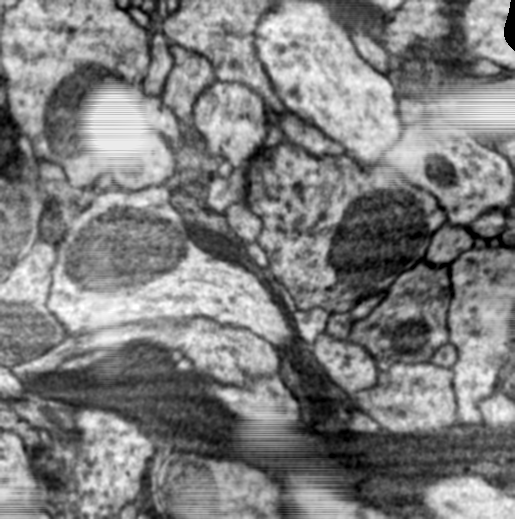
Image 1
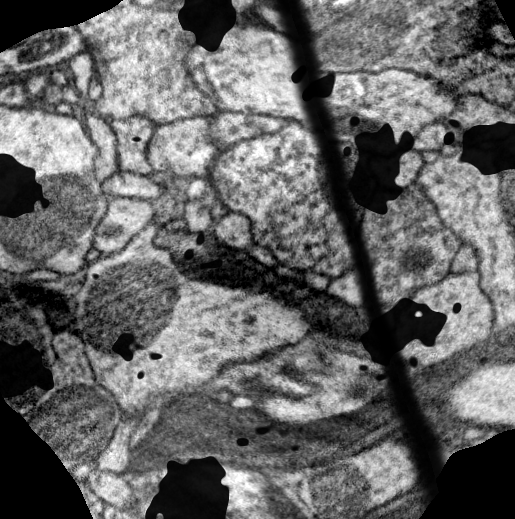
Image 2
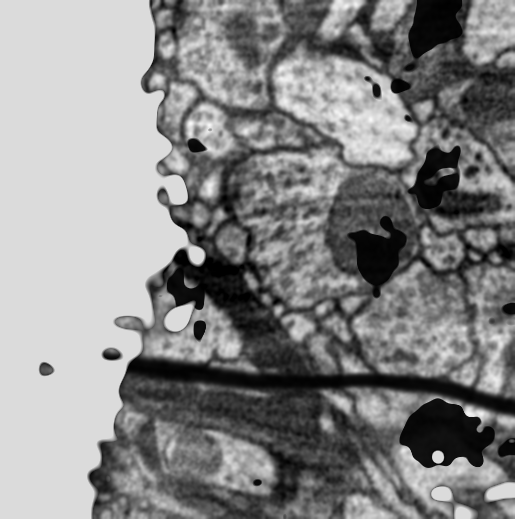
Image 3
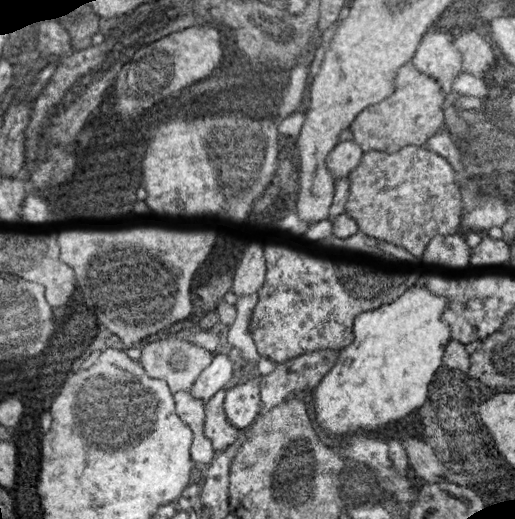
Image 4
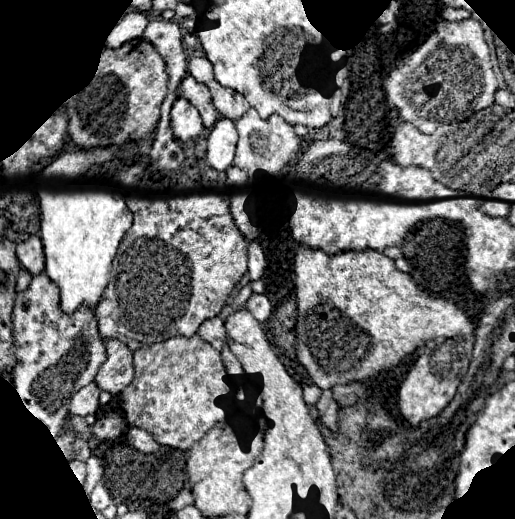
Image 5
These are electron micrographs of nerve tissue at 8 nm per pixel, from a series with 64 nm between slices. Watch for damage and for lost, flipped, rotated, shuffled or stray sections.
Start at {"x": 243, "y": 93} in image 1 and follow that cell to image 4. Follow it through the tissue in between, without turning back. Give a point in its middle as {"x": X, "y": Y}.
{"x": 241, "y": 404}

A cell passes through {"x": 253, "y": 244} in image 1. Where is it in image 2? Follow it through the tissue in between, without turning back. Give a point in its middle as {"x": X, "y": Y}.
{"x": 260, "y": 254}

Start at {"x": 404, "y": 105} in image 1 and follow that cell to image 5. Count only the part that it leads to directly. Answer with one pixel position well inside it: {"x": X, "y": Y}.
{"x": 31, "y": 255}

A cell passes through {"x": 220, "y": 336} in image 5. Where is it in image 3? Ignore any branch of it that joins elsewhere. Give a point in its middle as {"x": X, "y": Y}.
{"x": 349, "y": 305}

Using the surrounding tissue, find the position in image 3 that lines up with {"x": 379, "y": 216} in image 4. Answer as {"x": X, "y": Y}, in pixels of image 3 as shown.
{"x": 387, "y": 307}

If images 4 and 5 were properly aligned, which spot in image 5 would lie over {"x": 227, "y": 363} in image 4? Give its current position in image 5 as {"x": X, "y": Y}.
{"x": 218, "y": 158}

